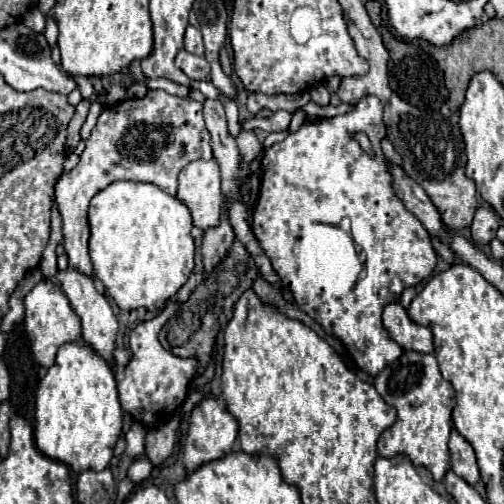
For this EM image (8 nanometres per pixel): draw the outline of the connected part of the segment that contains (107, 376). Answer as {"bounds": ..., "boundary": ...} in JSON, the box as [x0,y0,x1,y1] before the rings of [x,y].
{"bounds":[34,339,122,473],"boundary":[[[80,339],[80,341],[64,343],[58,349],[56,363],[48,369],[36,393],[34,439],[36,439],[38,449],[50,459],[66,463],[76,473],[86,471],[86,469],[102,471],[108,467],[112,459],[112,451],[114,451],[114,445],[120,433],[122,433],[122,407],[120,407],[118,381],[116,381],[114,369],[86,341]]]}

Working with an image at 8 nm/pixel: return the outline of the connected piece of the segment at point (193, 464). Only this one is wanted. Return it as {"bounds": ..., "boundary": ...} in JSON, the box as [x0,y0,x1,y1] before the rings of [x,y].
{"bounds":[184,395,238,473],"boundary":[[[206,395],[192,409],[190,419],[188,419],[188,435],[186,435],[186,443],[184,443],[184,465],[186,465],[188,473],[206,461],[214,461],[226,453],[230,453],[236,437],[238,437],[236,417],[214,395]]]}

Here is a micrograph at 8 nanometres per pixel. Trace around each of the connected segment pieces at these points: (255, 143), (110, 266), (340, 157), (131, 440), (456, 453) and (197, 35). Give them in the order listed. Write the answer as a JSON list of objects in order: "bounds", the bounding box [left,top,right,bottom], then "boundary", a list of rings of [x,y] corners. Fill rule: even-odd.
[{"bounds":[236,131,260,163],"boundary":[[[240,131],[240,135],[236,137],[236,143],[238,143],[238,151],[242,155],[242,163],[250,163],[258,151],[260,151],[260,141],[256,139],[256,133],[254,131]]]},{"bounds":[88,181,194,311],"boundary":[[[114,181],[110,183],[106,189],[102,189],[100,193],[94,195],[92,203],[90,203],[90,211],[88,211],[88,223],[90,223],[90,257],[94,263],[94,275],[104,283],[108,295],[118,303],[120,309],[148,309],[148,311],[158,311],[166,305],[166,301],[170,297],[174,297],[178,293],[178,289],[188,281],[192,269],[194,269],[194,239],[190,235],[192,231],[192,215],[190,209],[176,197],[168,195],[166,191],[162,191],[160,187],[152,185],[152,183],[134,183],[134,181]]]},{"bounds":[252,95,436,375],"boundary":[[[372,95],[362,97],[352,111],[344,115],[306,121],[298,131],[288,133],[284,141],[274,143],[264,153],[260,163],[264,179],[252,221],[254,237],[268,259],[278,259],[278,275],[284,275],[284,285],[288,285],[294,295],[298,309],[308,313],[328,335],[338,337],[348,347],[358,367],[370,375],[378,375],[402,353],[402,347],[390,339],[382,325],[384,305],[398,301],[406,287],[424,283],[436,267],[436,251],[428,231],[394,193],[392,175],[380,147],[384,137],[382,103]],[[360,131],[368,135],[374,157],[368,157],[354,139],[354,133]],[[302,217],[340,229],[340,225],[331,225],[338,225],[342,217],[352,221],[354,243],[362,247],[362,251],[356,253],[364,269],[360,281],[348,295],[340,295],[334,287],[326,291],[326,287],[320,289],[320,285],[316,289],[316,283],[310,285],[310,269],[320,269],[320,265],[302,263],[302,243],[290,241],[288,227],[290,221],[302,223]]]},{"bounds":[126,421,146,457],"boundary":[[[138,421],[126,433],[126,443],[128,443],[126,453],[130,457],[138,457],[138,455],[144,453],[144,435],[146,435],[146,427],[142,423],[138,423]]]},{"bounds":[450,429,480,485],"boundary":[[[452,429],[450,435],[450,469],[462,479],[466,479],[466,483],[470,485],[476,485],[480,481],[480,469],[476,463],[474,449],[464,437],[458,435],[456,429]]]},{"bounds":[184,27,204,55],"boundary":[[[188,27],[184,35],[184,49],[194,53],[194,55],[204,55],[204,43],[202,43],[202,33],[196,27]]]}]

